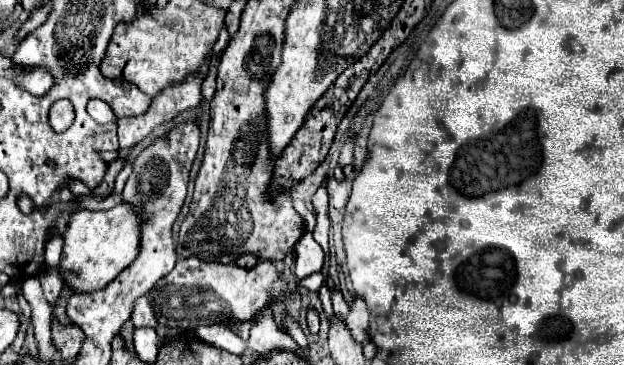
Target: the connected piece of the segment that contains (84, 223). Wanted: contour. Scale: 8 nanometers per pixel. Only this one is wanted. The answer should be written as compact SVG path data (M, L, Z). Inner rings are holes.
M119 203L107 211L87 211L81 209L73 213L69 227L63 235L63 261L67 273L59 269L67 287L73 287L79 293L91 293L103 289L113 281L123 269L127 269L141 251L141 225L143 215L135 211L129 203Z

